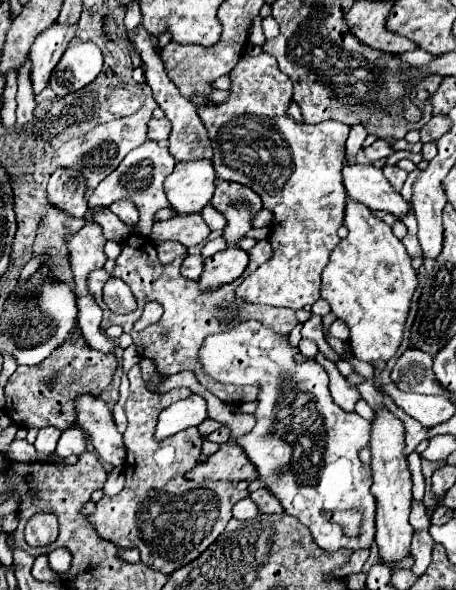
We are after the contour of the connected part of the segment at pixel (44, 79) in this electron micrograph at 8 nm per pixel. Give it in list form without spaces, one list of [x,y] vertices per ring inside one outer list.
[[[54,22],[40,36],[36,36],[30,50],[34,94],[38,94],[48,84],[48,78],[54,66],[60,62],[70,40],[76,36],[76,30],[78,30],[78,24]]]

